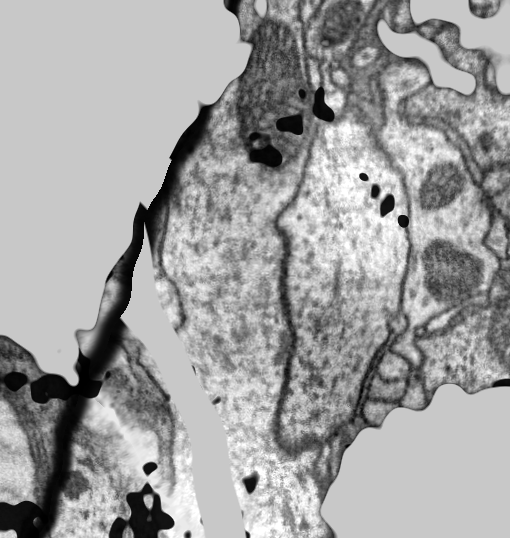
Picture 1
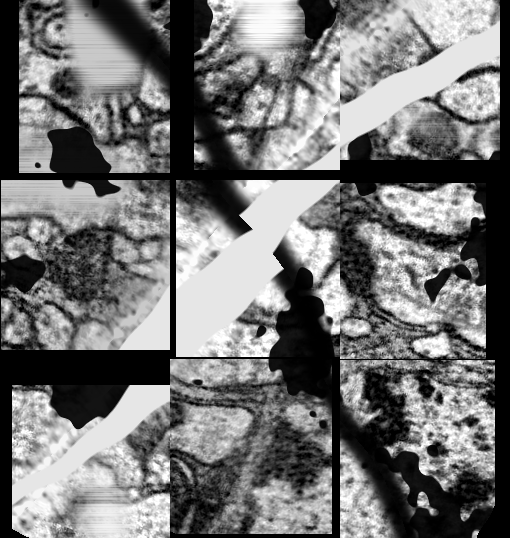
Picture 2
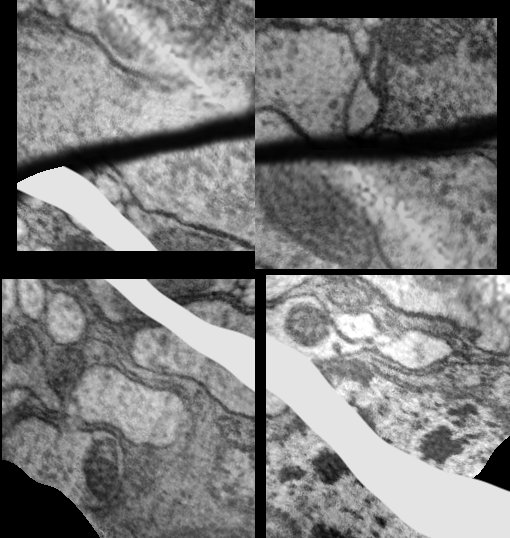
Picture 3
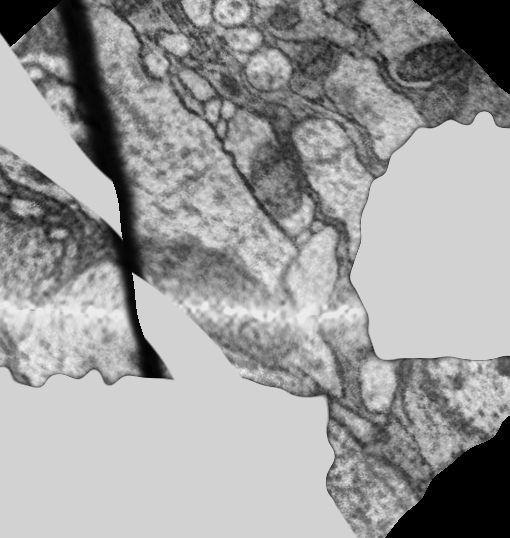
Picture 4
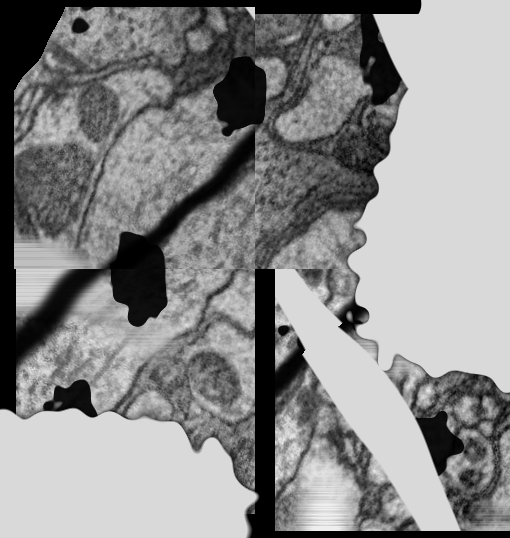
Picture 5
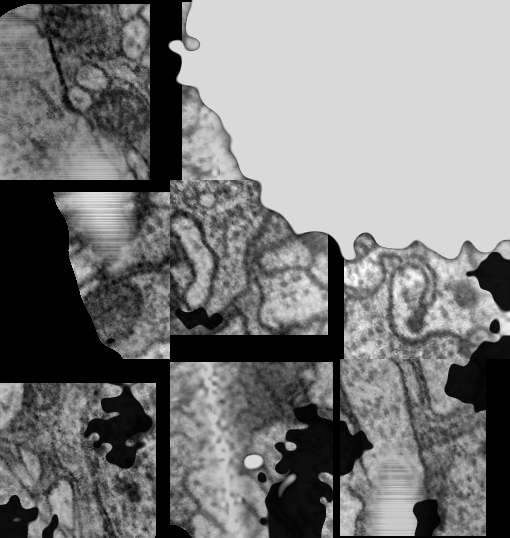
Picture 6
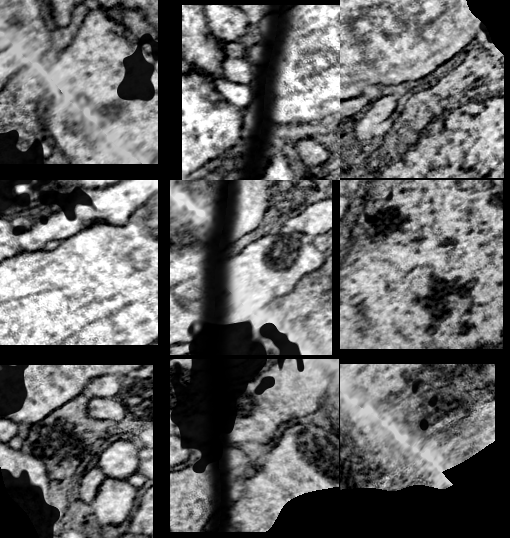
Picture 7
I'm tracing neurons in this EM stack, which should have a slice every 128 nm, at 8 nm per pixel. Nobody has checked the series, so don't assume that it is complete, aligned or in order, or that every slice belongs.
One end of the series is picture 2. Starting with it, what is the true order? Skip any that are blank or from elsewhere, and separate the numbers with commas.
2, 6, 7, 4, 3, 1, 5

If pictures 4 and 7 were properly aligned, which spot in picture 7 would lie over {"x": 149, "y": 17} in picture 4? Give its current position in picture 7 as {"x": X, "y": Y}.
{"x": 75, "y": 424}

